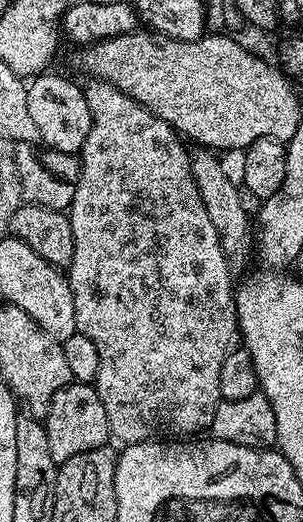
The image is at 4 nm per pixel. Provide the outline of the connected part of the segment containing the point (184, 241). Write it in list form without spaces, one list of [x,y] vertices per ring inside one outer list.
[[[90,78],[88,82],[89,84],[84,84],[83,90],[87,105],[91,105],[91,133],[87,133],[87,141],[83,141],[83,149],[79,152],[81,172],[73,183],[75,197],[67,212],[71,221],[71,237],[75,237],[75,257],[71,257],[67,278],[75,301],[77,330],[80,334],[91,337],[91,342],[99,352],[99,373],[95,386],[99,401],[103,401],[103,410],[107,413],[109,434],[114,440],[118,439],[118,444],[165,441],[170,437],[193,437],[209,430],[215,417],[215,409],[222,401],[219,393],[219,369],[223,369],[227,353],[233,350],[239,339],[235,282],[233,283],[233,275],[229,272],[231,263],[225,258],[225,250],[221,248],[215,225],[211,225],[211,217],[207,217],[207,205],[203,205],[199,185],[195,183],[191,171],[191,151],[190,148],[184,147],[186,144],[182,136],[178,135],[171,125],[167,125],[167,121],[151,113],[139,101],[127,97],[127,93],[123,93],[115,85],[94,78]]]

